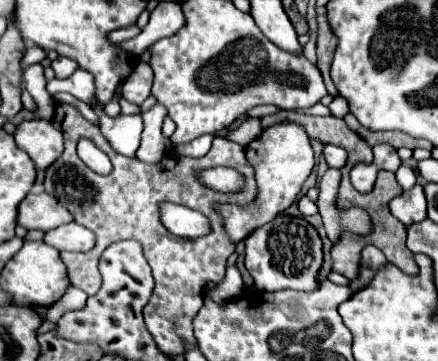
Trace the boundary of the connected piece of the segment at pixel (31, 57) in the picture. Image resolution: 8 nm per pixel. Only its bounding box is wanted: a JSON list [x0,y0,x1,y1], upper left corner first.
[21,46,46,68]

